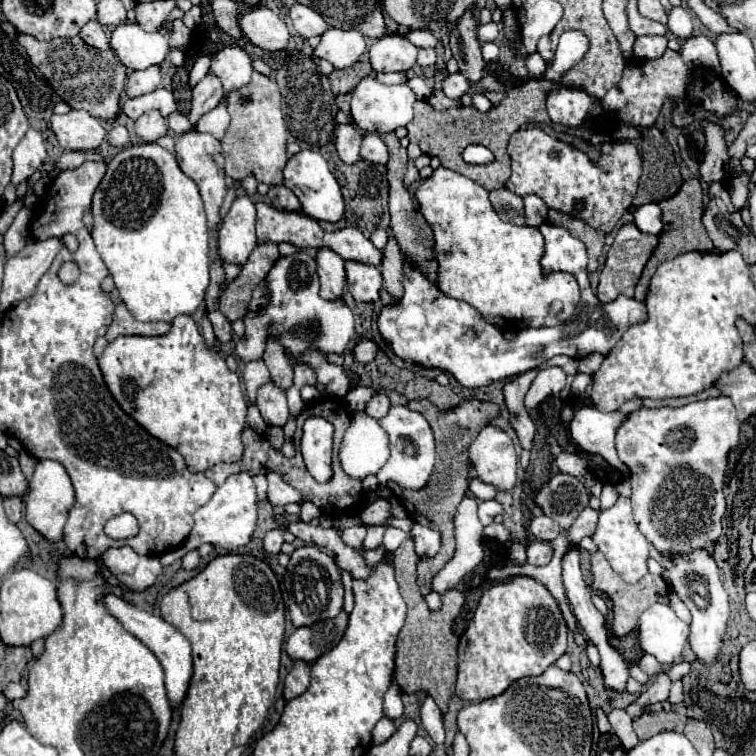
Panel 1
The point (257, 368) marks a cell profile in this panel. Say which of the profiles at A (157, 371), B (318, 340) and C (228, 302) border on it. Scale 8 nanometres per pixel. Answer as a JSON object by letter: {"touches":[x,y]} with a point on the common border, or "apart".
{"A":{"touches":[243,388]},"B":{"touches":[253,360]},"C":"apart"}

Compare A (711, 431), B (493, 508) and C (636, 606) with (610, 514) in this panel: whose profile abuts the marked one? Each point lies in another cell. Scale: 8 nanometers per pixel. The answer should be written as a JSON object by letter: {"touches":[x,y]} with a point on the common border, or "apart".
{"A":{"touches":[636,524]},"B":"apart","C":{"touches":[617,572]}}

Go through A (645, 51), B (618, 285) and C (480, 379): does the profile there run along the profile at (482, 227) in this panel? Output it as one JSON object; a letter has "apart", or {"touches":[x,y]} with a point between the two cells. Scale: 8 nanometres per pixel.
{"A":"apart","B":"apart","C":{"touches":[548,274]}}

